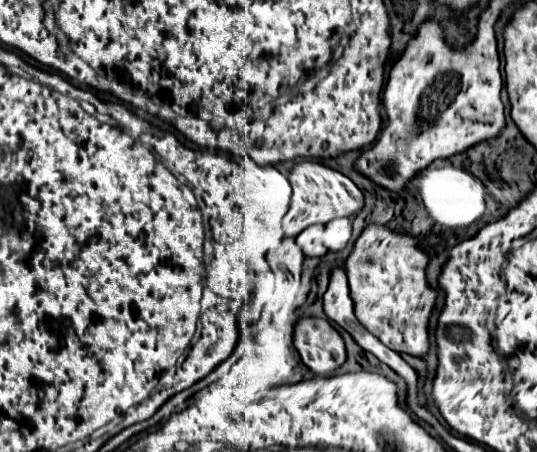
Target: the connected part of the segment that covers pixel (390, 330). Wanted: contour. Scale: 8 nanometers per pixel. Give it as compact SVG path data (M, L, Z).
M370 224L370 226L366 226L366 228L362 230L360 238L358 238L356 244L354 244L352 254L346 258L346 274L348 274L348 282L350 282L350 296L352 296L352 300L354 300L354 314L356 314L356 318L360 320L360 324L364 324L364 328L366 328L368 332L372 332L376 338L380 338L388 348L392 348L392 350L398 352L398 354L406 352L406 354L412 354L412 356L424 356L424 354L428 352L428 318L430 318L430 312L432 312L432 308L434 308L436 292L428 290L426 274L424 274L424 262L428 262L428 258L424 258L424 252L416 246L416 242L412 242L410 236L406 236L406 234L396 234L396 232L392 232L392 230L388 230L386 226L380 226L380 224Z

